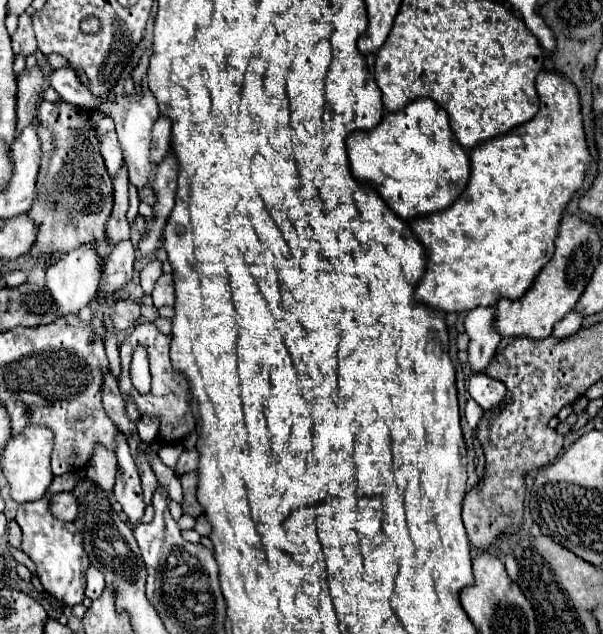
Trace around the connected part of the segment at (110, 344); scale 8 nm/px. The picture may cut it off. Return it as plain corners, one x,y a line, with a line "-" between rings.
106,328
105,350
108,360
110,362
110,370
114,378
118,381
121,372
119,348
117,345
117,338
113,332

